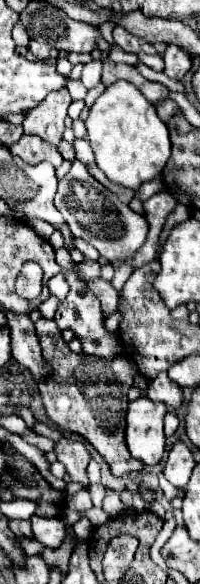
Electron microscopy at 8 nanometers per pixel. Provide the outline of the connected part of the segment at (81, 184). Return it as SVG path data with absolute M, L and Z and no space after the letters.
M73 161L71 171L63 181L59 181L59 189L55 195L55 205L63 213L69 229L93 245L101 257L109 263L125 263L135 257L139 247L145 243L149 233L149 223L141 213L129 209L129 205L121 203L115 193L97 183L81 161Z

